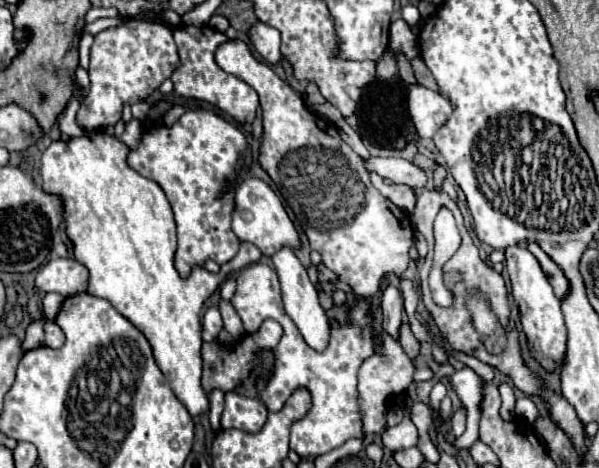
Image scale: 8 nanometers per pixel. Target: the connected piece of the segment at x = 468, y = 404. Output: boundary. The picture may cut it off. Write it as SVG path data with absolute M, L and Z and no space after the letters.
M464 367L450 377L450 383L458 393L462 405L466 407L466 419L468 419L464 435L453 442L454 447L460 451L470 448L472 441L478 439L478 419L482 415L482 379L470 367Z

